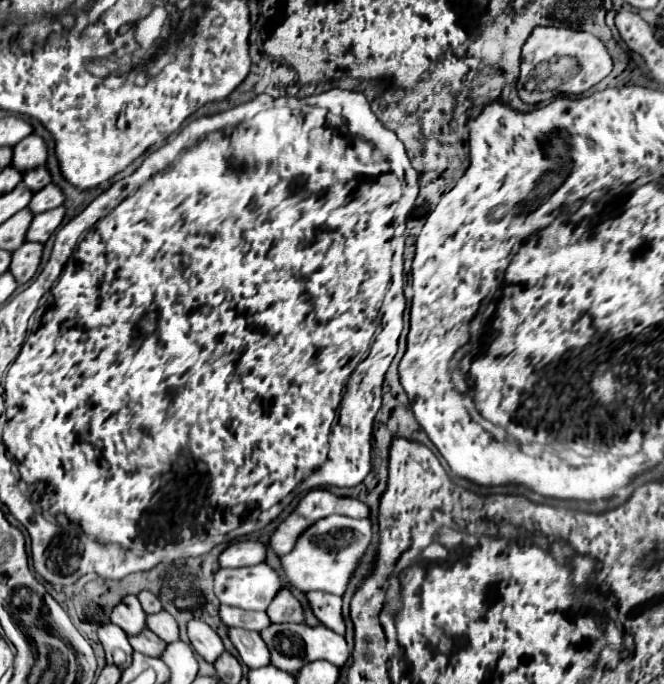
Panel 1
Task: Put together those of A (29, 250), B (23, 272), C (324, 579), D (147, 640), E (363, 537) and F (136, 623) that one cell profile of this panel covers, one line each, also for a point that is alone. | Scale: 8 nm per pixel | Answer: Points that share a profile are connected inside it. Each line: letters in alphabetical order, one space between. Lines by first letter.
A B
C E
D
F

